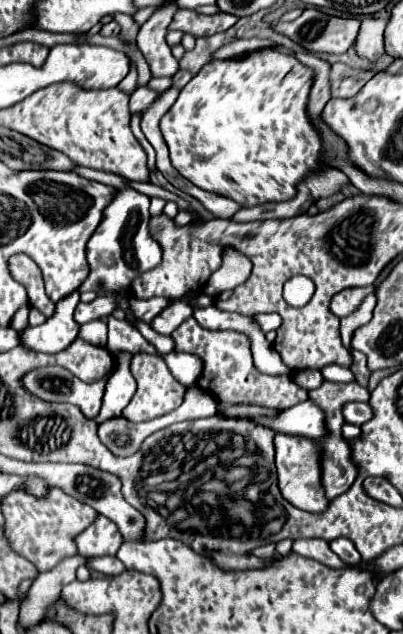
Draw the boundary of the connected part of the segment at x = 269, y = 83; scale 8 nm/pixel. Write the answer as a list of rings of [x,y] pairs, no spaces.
[[[275,49],[253,51],[243,59],[205,63],[181,89],[177,101],[161,119],[161,131],[173,167],[193,185],[229,197],[243,207],[293,199],[297,185],[307,175],[327,167],[327,161],[321,155],[323,139],[307,113],[311,85],[313,71],[301,65],[293,55]]]

